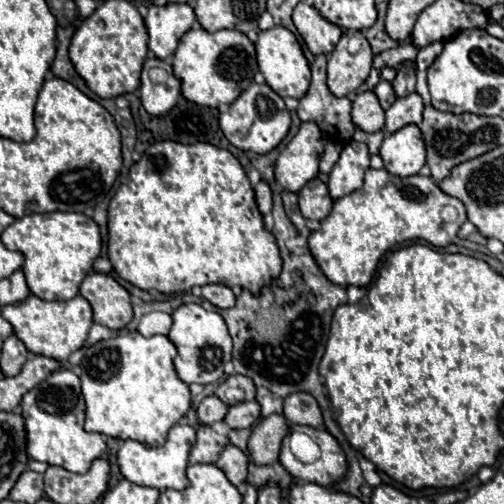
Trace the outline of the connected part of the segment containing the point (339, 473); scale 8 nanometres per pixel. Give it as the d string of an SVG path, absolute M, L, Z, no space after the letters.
M290 425L290 433L292 431L300 431L300 433L306 433L310 435L322 449L322 455L318 461L306 465L302 461L298 461L290 447L288 447L288 441L290 441L290 435L286 435L284 443L282 443L282 451L280 451L280 463L288 469L288 473L302 481L302 483L316 483L316 485L322 485L322 487L330 487L338 481L344 479L346 471L348 471L348 461L346 461L346 455L342 451L342 447L338 445L338 441L326 431L326 429L318 429L318 427L304 427L304 425Z

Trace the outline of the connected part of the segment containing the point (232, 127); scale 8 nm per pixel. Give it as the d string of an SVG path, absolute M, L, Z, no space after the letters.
M252 83L230 107L226 113L220 115L220 129L224 137L242 151L254 151L254 153L268 153L272 151L290 129L290 113L284 105L284 99L274 93L268 85Z

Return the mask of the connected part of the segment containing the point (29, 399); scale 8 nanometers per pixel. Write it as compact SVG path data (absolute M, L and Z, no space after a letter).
M58 369L48 379L28 391L20 403L20 411L26 419L28 431L28 455L30 459L44 461L48 465L64 467L72 473L86 473L94 459L106 451L106 441L100 433L84 431L84 411L80 379L70 369Z

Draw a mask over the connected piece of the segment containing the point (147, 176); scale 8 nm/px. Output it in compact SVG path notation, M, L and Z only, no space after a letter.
M160 141L152 145L152 151L142 155L130 169L128 181L122 183L112 197L108 207L108 231L108 257L114 271L144 291L156 289L170 295L190 291L194 285L222 283L260 295L260 289L278 279L282 271L276 237L264 227L244 167L230 151L210 143L182 145L176 141Z

